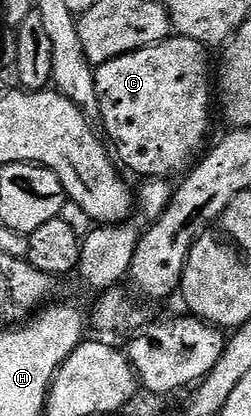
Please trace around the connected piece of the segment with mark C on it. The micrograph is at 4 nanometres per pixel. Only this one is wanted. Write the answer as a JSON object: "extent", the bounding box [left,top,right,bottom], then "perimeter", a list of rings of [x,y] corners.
{"extent":[95,36,213,179],"perimeter":[[[172,36],[164,42],[117,56],[95,70],[95,91],[100,115],[104,119],[107,117],[111,122],[131,122],[131,126],[109,127],[106,137],[118,161],[124,167],[127,165],[133,173],[140,174],[140,179],[174,179],[174,174],[182,175],[196,161],[200,151],[208,145],[207,133],[211,130],[213,66],[211,70],[211,58],[207,54],[210,54],[208,47],[197,40]]]}

